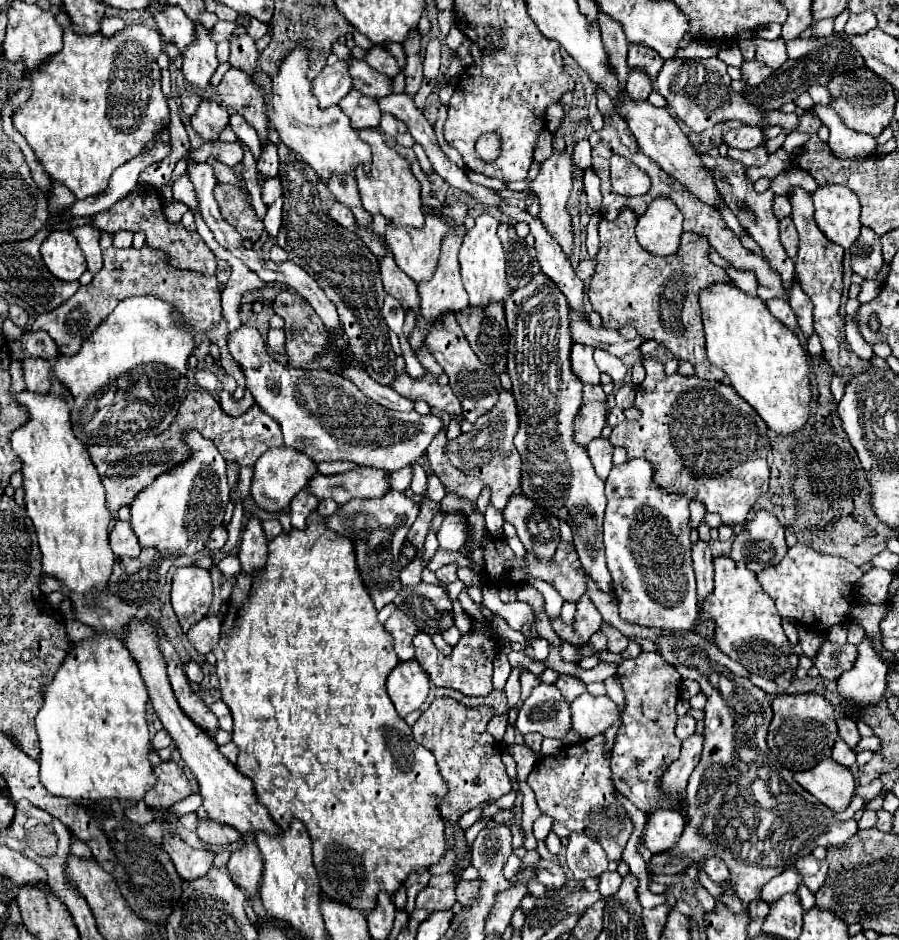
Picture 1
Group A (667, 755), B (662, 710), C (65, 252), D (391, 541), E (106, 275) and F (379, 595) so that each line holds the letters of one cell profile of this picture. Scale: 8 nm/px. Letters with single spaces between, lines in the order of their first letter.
A B
C
D F
E

